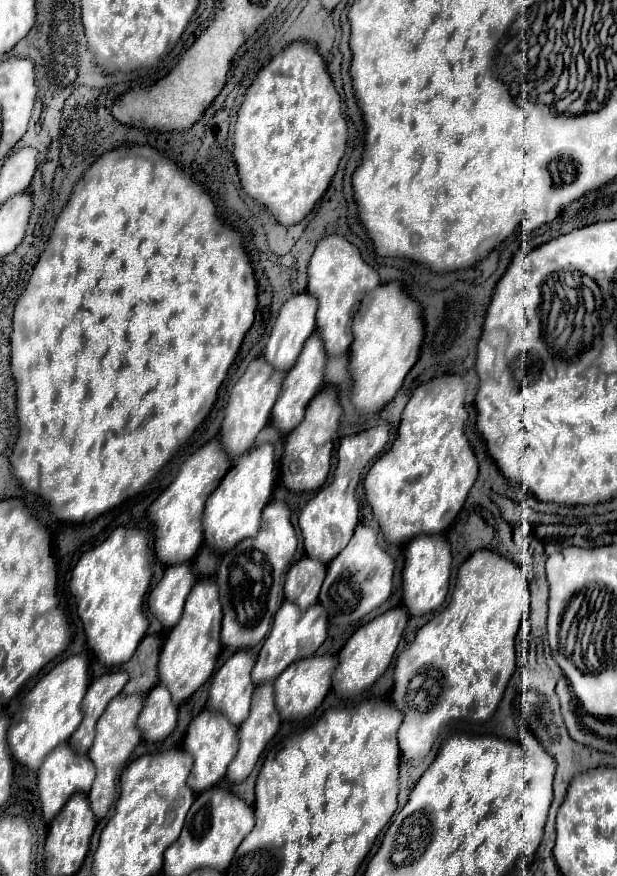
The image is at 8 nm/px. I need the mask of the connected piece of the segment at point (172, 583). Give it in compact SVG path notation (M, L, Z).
M190 563L170 565L164 571L162 581L150 591L148 607L166 629L172 629L180 621L184 601L194 583L196 583L196 575Z

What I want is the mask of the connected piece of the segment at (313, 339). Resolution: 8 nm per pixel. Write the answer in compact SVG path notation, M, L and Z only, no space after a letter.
M312 333L296 361L296 365L288 371L286 379L284 379L284 385L282 385L282 391L278 395L278 401L272 409L272 425L278 427L284 435L290 433L304 417L304 411L306 411L306 405L312 401L312 397L322 389L324 385L324 369L326 369L326 353L324 353L324 343L320 341L320 335L318 333Z

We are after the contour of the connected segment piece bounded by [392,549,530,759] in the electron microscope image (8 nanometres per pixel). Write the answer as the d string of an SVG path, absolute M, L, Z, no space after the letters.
M480 549L474 551L458 569L456 589L444 611L430 619L418 633L412 645L396 661L394 669L394 705L402 707L404 723L398 731L400 751L406 759L424 757L434 745L440 731L452 721L466 715L476 715L476 721L486 721L494 715L510 675L516 669L516 633L520 621L530 609L530 589L522 575L522 567L506 557Z

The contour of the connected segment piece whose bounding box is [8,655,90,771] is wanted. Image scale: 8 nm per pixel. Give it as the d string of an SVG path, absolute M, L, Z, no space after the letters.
M72 655L64 659L62 663L54 665L24 697L20 713L14 717L10 729L8 729L8 745L12 751L12 757L36 771L44 757L58 745L70 739L70 735L78 729L84 713L82 713L82 699L86 695L86 689L90 685L90 671L88 671L88 659L84 655Z

